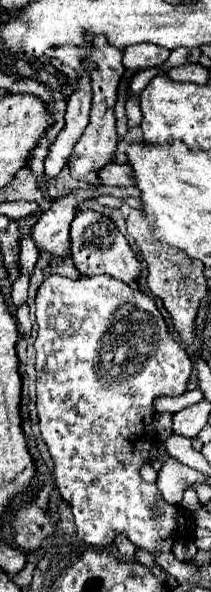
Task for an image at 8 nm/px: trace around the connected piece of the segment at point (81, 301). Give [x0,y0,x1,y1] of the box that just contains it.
[36,275,192,553]

